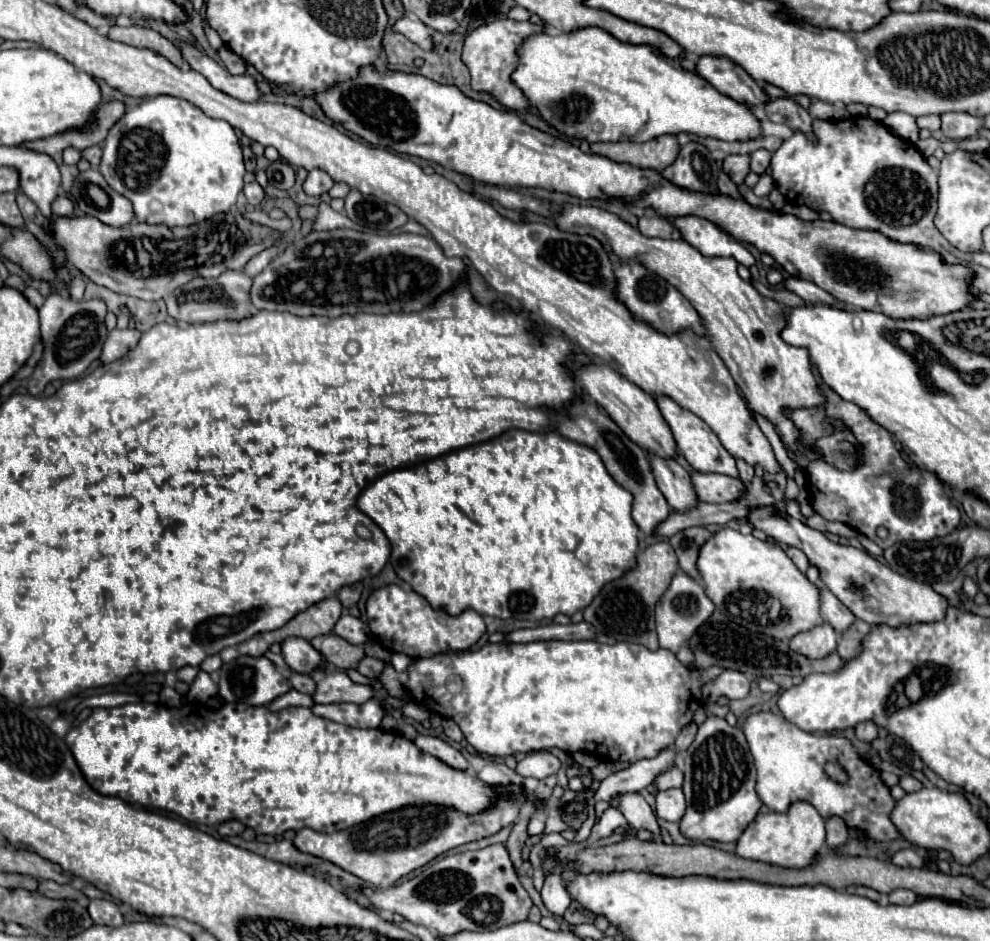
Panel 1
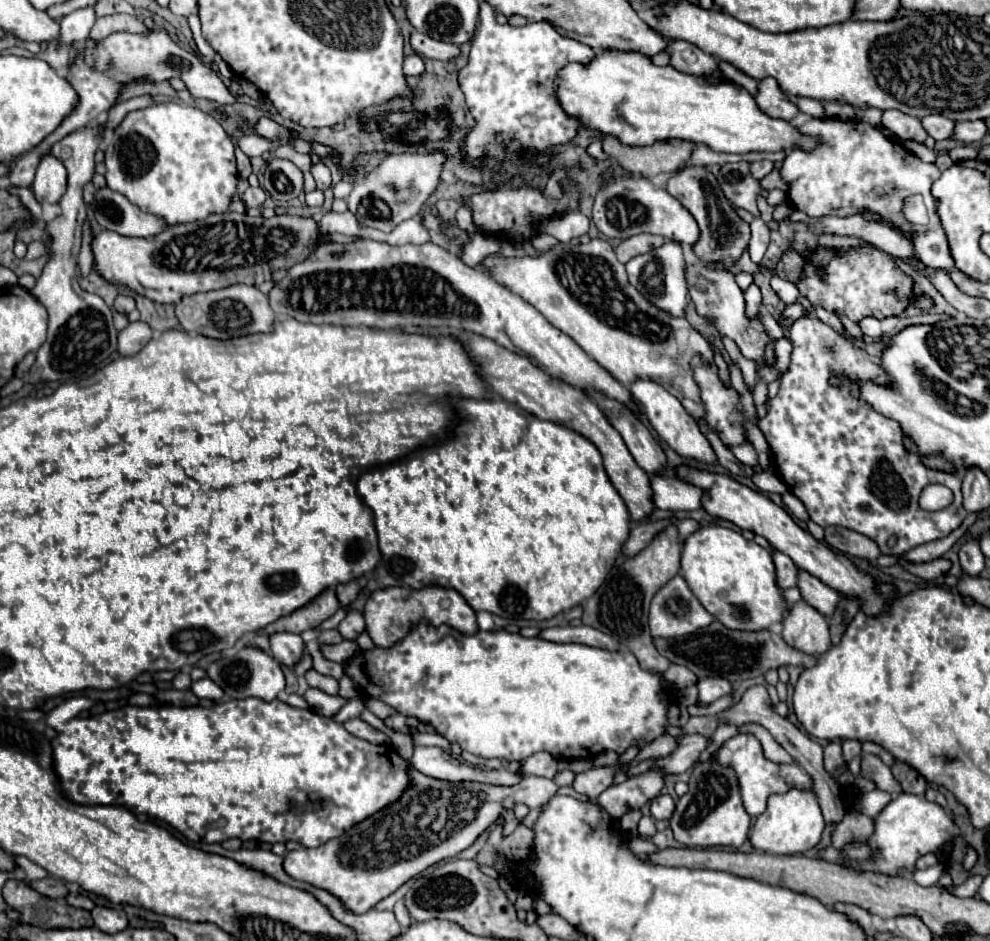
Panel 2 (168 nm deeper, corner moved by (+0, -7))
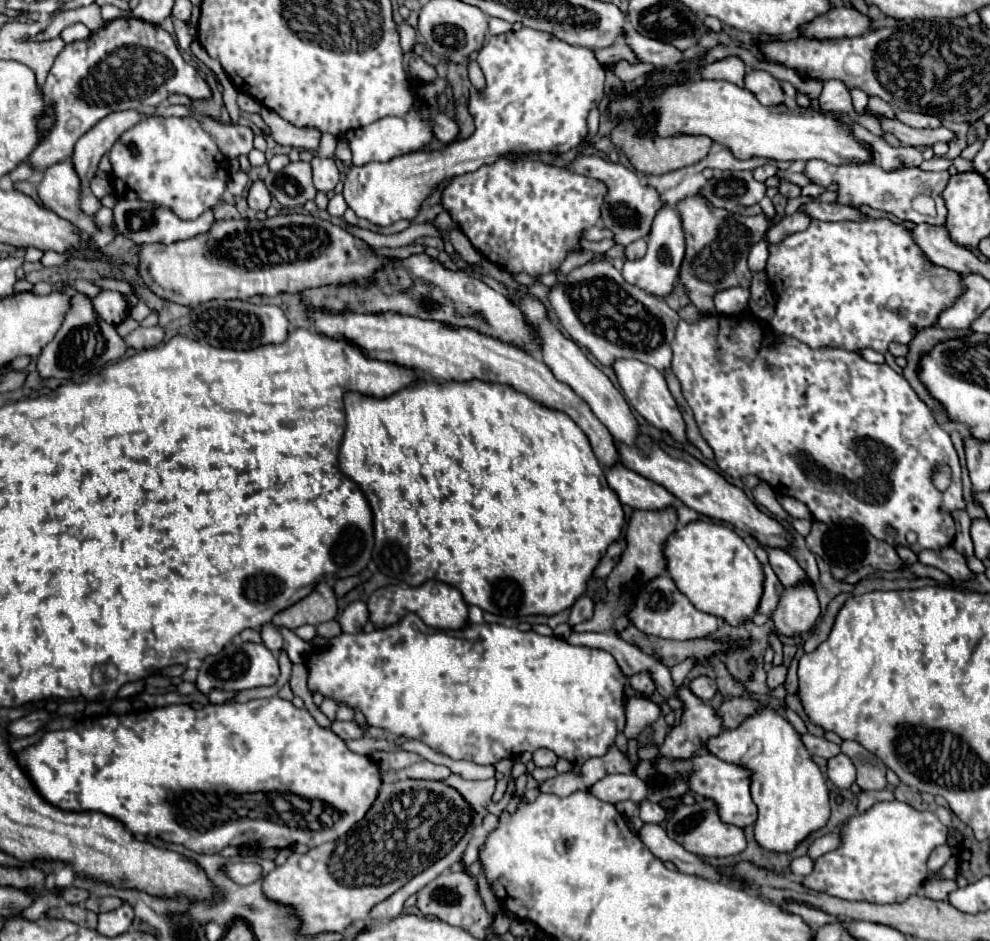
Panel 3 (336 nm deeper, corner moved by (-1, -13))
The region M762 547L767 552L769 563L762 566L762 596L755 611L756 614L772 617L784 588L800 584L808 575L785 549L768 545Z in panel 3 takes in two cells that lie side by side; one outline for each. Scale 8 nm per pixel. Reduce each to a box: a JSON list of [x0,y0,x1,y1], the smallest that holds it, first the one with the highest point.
[[762,545,808,588],[755,564,784,617]]

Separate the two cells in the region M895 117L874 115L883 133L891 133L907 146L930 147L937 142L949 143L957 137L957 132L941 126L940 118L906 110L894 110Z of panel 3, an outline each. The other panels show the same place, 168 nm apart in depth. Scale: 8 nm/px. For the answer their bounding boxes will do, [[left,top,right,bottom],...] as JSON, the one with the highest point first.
[[894,110,941,129],[873,115,957,147]]

